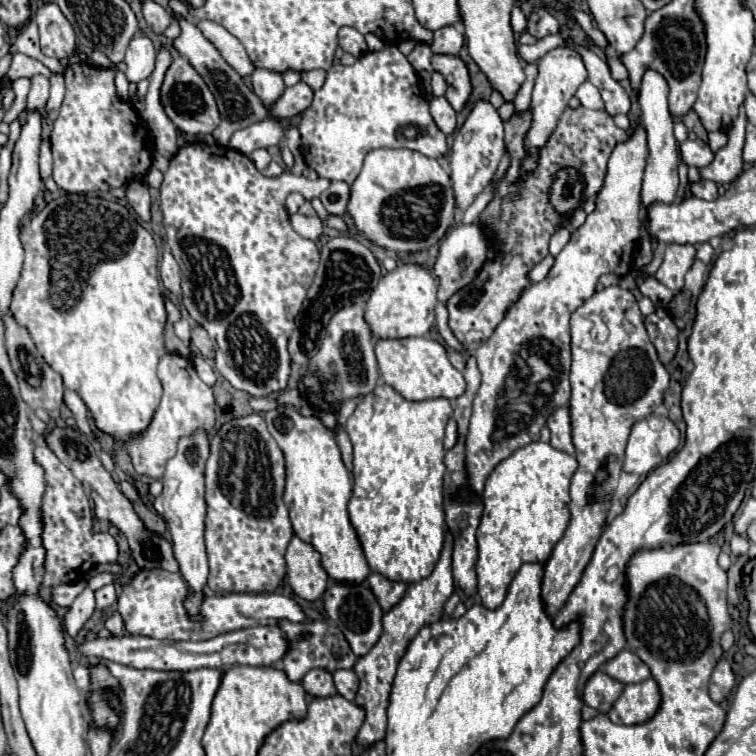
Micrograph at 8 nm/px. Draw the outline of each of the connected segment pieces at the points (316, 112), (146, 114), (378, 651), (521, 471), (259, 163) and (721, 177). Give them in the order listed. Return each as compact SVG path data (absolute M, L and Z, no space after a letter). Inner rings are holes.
M386 46L382 52L366 52L352 66L334 64L326 84L314 92L312 106L302 114L302 156L318 176L352 184L362 170L366 154L374 148L408 148L428 158L444 158L446 136L436 128L428 102L418 88L418 74L398 50Z
M162 48L158 52L158 58L156 58L156 68L150 76L150 88L148 88L148 94L144 98L144 110L142 110L142 118L148 124L148 132L150 132L150 140L154 144L154 150L168 160L178 150L176 126L166 116L164 106L160 102L160 88L164 82L164 72L168 70L170 62L172 62L172 58L170 58L168 50Z
M446 532L444 550L442 550L440 560L436 562L436 568L432 570L432 574L420 582L410 584L404 598L392 610L388 610L384 614L384 620L382 620L384 628L382 628L382 636L380 636L378 644L374 644L374 648L366 656L360 656L354 664L354 672L360 678L360 688L358 688L354 702L366 710L366 720L364 720L364 724L356 736L358 744L362 744L362 746L372 746L384 738L384 734L386 734L386 708L390 704L390 684L394 680L398 660L404 656L406 644L410 644L410 640L418 634L418 630L422 626L438 622L442 618L444 602L454 592L452 550L454 550L454 538L450 532Z
M530 442L502 460L482 492L484 514L478 540L478 596L486 608L498 608L512 578L524 562L544 562L570 522L570 480L578 462L574 456L544 442Z
M263 148L255 150L249 158L254 162L259 171L265 169L272 161L269 152Z
M740 112L740 116L734 120L730 130L726 132L728 144L716 152L714 164L710 168L700 168L700 176L726 184L738 178L738 174L744 168L742 160L742 148L744 148L744 128L746 128L746 114Z

